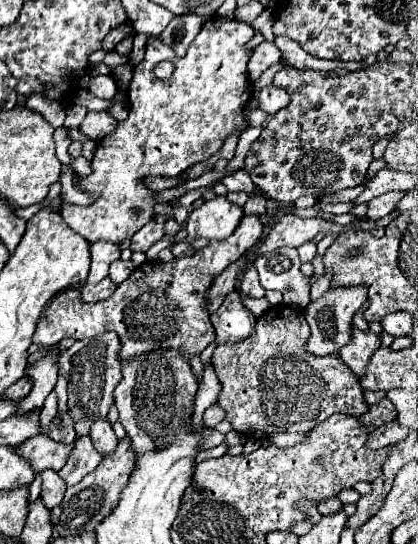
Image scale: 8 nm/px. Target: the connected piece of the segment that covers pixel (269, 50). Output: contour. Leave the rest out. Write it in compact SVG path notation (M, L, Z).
M261 42L255 50L253 56L247 64L247 76L251 82L255 82L269 66L277 64L281 60L281 52L273 42Z

